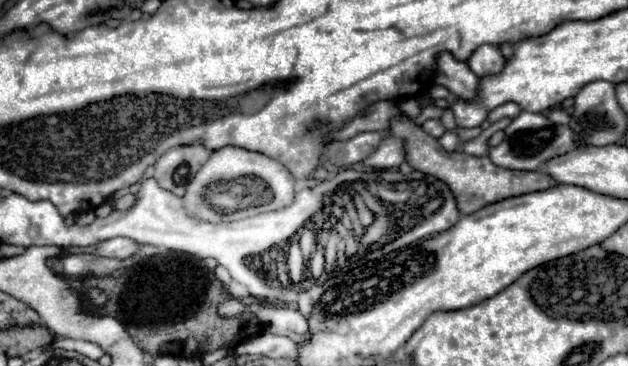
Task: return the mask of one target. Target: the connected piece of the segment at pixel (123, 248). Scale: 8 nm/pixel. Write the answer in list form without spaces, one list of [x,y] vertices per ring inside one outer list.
[[[112,238],[112,240],[102,240],[94,244],[98,256],[108,256],[108,258],[128,258],[138,250],[138,244],[130,238]]]

